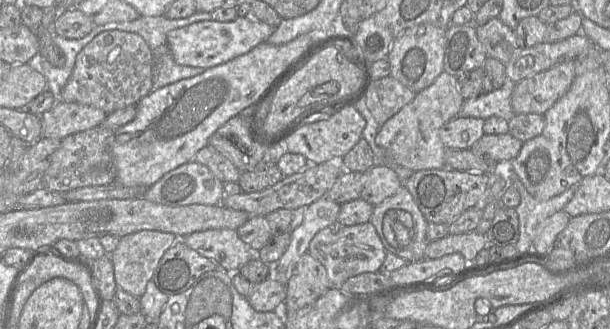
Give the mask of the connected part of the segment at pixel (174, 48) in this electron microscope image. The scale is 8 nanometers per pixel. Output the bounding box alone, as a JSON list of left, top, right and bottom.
[167,17,275,69]

